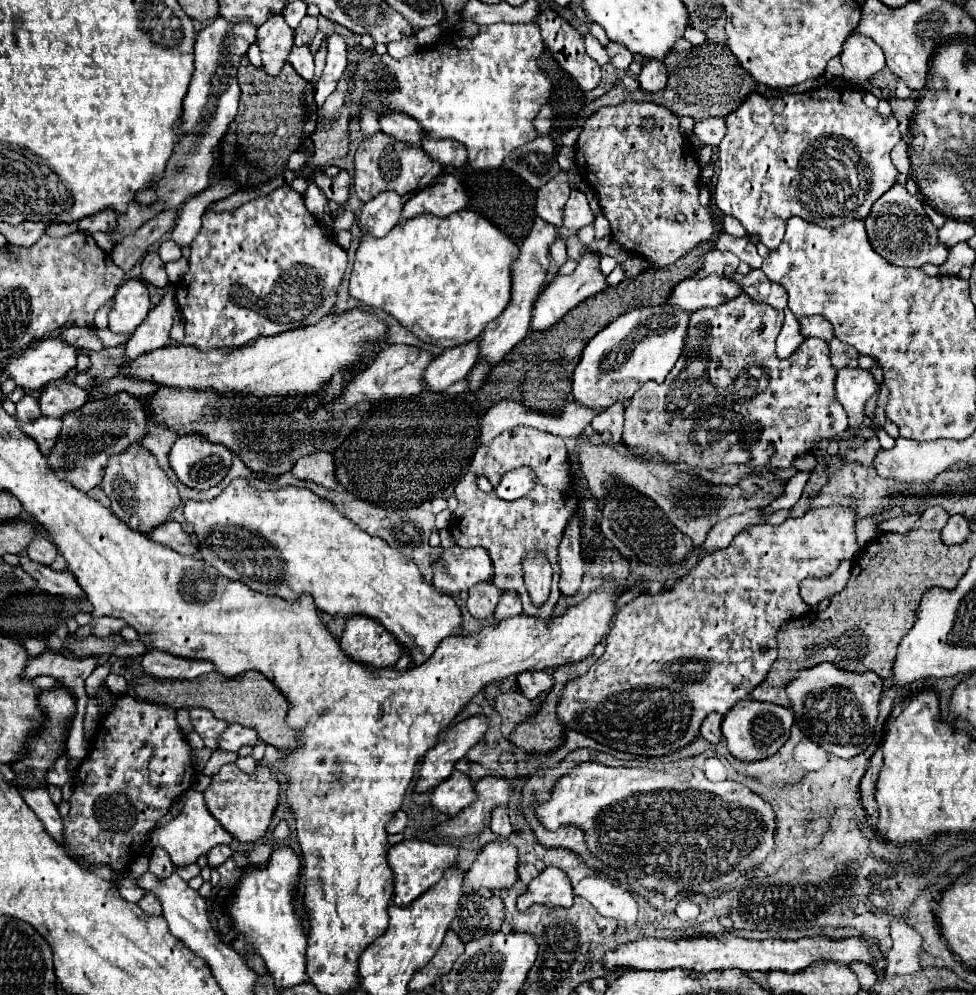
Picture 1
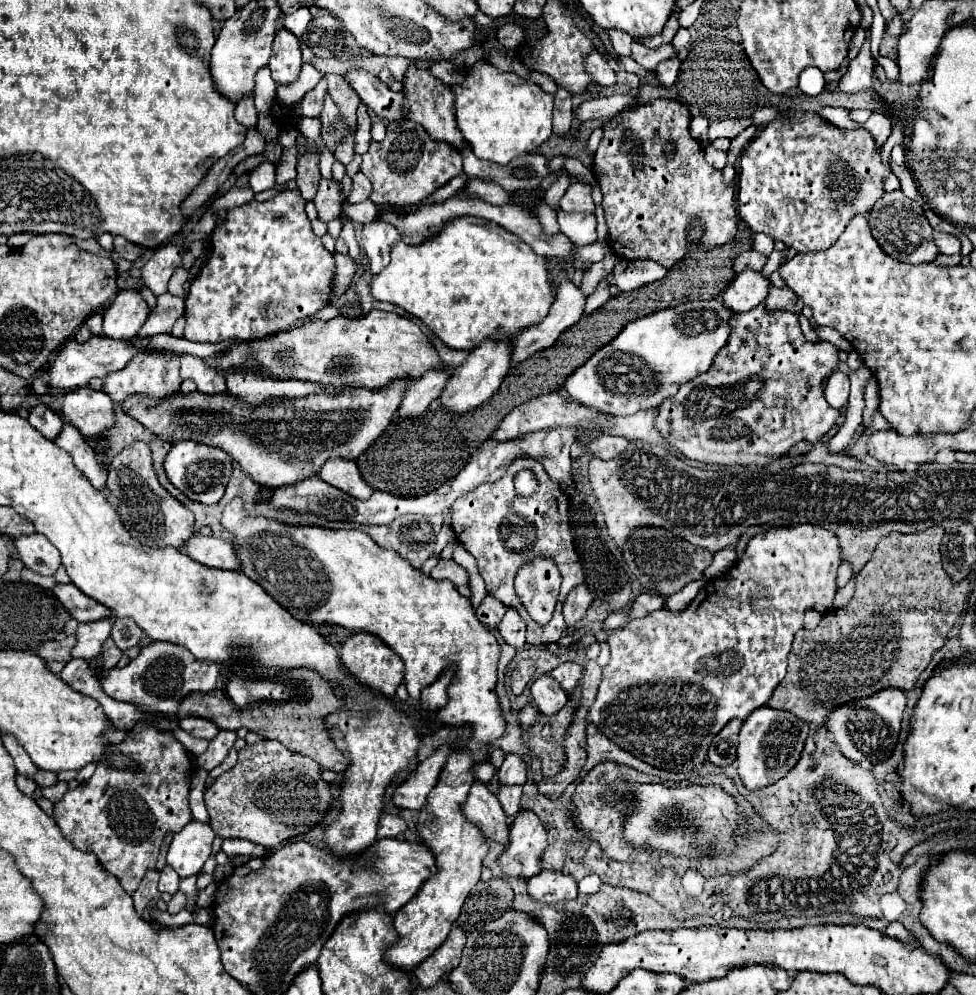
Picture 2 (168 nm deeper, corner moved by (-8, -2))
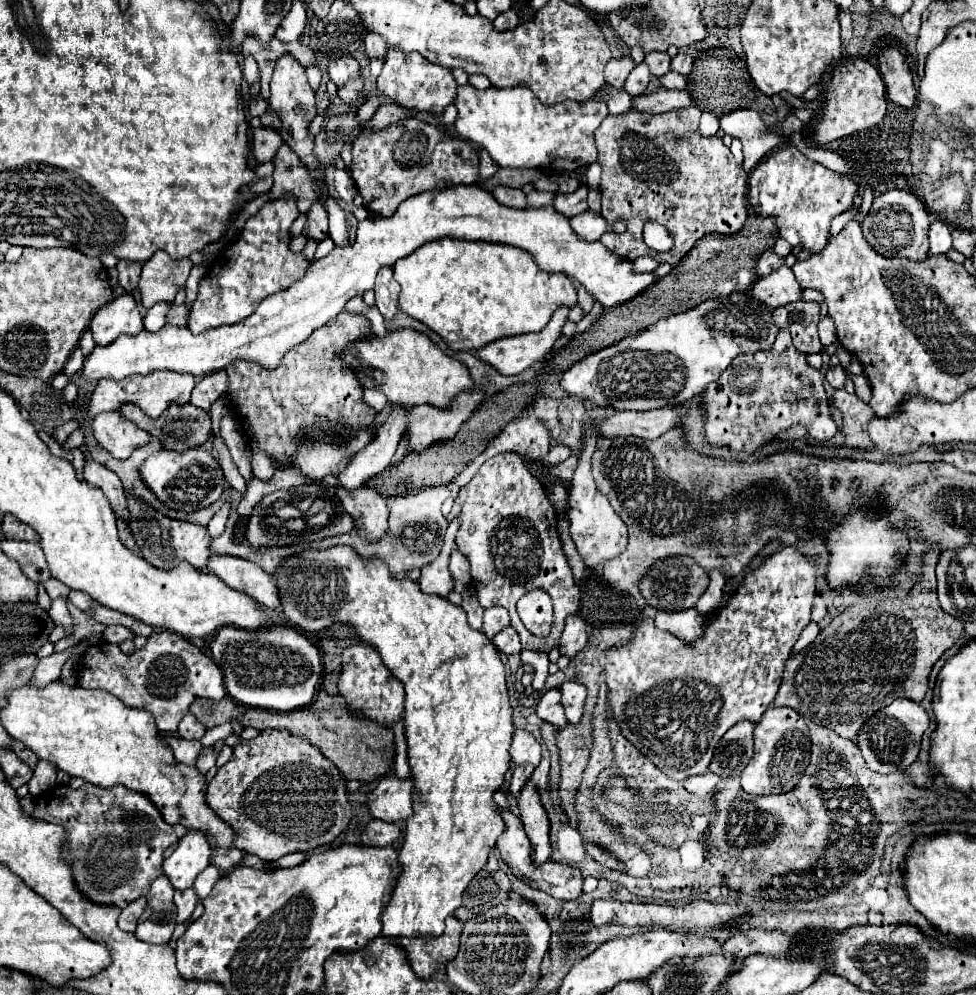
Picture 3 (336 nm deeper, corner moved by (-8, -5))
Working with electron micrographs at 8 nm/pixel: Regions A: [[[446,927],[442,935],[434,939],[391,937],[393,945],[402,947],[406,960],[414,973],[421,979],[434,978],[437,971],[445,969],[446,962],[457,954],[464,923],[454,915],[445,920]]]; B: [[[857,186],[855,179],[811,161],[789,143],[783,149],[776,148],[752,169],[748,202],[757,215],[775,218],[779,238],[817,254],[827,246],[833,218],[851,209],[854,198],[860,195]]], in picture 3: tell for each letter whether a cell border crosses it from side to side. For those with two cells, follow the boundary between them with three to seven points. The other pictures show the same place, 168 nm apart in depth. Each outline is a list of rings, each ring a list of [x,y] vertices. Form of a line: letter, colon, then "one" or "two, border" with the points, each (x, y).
A: one
B: one

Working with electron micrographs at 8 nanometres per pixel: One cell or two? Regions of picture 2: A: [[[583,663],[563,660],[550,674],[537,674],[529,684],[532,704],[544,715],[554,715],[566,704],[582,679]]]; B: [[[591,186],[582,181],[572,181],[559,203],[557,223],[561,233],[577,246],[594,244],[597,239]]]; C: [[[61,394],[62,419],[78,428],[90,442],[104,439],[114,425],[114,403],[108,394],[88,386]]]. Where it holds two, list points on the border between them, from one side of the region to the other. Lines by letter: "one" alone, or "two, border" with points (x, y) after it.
A: two, border (550, 674), (560, 685), (568, 695)
B: two, border (559, 209), (569, 212), (584, 211), (593, 213)
C: one

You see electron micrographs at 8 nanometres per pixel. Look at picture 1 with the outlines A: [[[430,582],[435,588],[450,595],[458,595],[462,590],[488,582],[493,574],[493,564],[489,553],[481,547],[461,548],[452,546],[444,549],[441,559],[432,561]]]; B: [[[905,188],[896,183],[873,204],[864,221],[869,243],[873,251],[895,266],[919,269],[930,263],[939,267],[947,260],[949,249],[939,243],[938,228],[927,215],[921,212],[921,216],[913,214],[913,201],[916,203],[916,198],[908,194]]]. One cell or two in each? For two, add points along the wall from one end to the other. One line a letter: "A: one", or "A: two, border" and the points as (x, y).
A: one
B: one

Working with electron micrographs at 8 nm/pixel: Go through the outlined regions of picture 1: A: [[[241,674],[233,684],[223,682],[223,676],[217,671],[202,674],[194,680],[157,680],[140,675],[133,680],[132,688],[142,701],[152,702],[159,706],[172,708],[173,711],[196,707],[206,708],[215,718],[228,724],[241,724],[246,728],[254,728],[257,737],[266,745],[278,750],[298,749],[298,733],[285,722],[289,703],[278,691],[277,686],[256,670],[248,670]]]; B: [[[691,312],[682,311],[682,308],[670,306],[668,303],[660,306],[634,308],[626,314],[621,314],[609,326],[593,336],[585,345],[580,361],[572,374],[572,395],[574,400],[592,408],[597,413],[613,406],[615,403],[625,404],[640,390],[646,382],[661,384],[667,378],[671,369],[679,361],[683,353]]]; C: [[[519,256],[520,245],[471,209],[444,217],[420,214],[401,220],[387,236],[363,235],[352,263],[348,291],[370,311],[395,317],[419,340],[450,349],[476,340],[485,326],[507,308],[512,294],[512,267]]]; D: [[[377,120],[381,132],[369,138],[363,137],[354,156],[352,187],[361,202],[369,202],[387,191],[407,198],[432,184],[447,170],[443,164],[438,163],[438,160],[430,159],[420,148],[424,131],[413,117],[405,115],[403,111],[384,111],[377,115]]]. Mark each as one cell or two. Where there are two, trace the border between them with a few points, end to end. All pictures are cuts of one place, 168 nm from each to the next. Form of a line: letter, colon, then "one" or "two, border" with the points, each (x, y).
A: one
B: one
C: one
D: two, border (381, 131), (400, 139), (419, 147)

